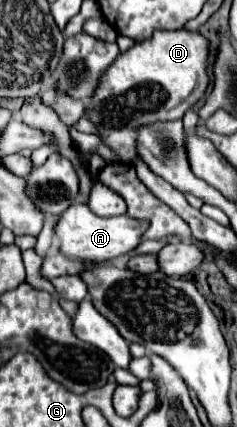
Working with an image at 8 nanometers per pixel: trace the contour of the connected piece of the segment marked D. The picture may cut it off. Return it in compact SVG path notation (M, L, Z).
M188 29L156 31L150 39L136 43L126 53L120 53L116 65L112 65L94 99L86 107L86 115L102 133L104 143L122 157L122 161L136 159L134 139L140 123L172 121L180 119L208 89L210 77L206 71L210 55L210 41Z

